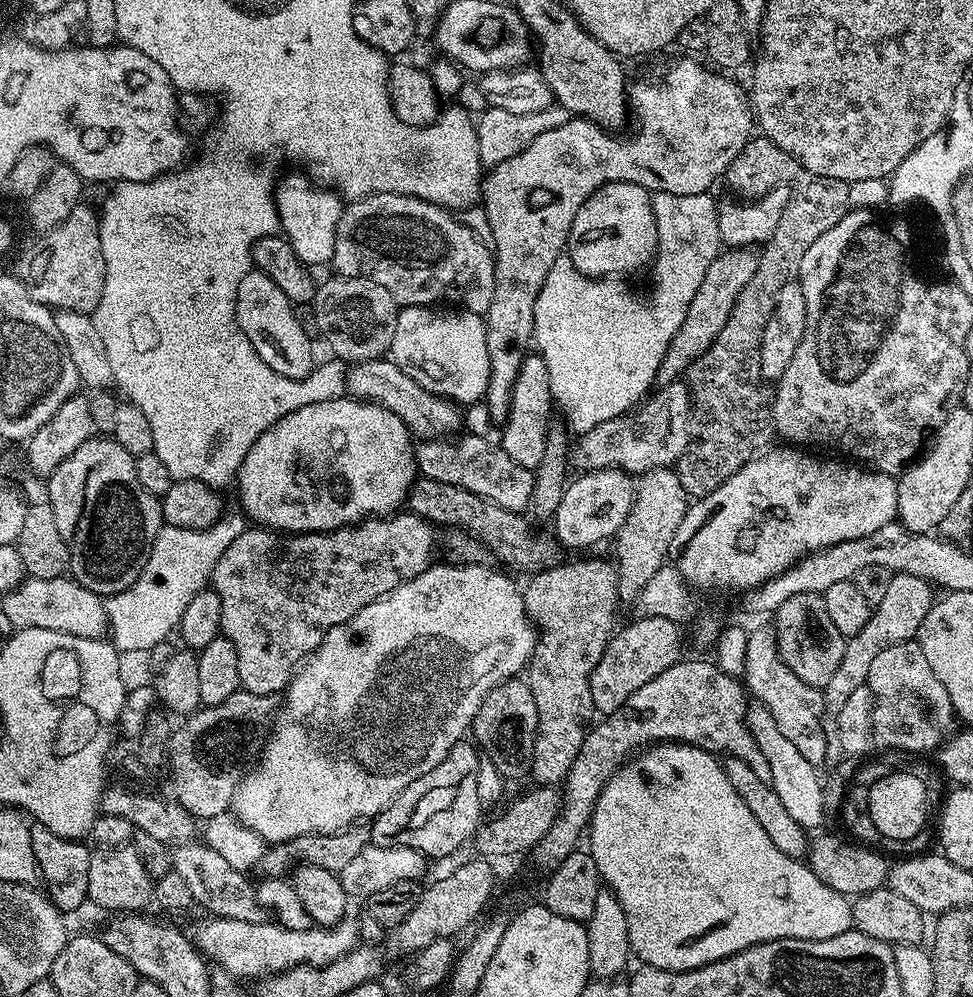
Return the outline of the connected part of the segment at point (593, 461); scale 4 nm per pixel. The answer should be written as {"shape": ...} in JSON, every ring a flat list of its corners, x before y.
{"shape":[[683,379,657,387,635,410,610,418,610,422,602,422,594,426,594,430,583,433,571,449,571,463,575,467,577,464,581,473,620,468,629,474,675,465,688,445,688,419,691,416,692,394]]}

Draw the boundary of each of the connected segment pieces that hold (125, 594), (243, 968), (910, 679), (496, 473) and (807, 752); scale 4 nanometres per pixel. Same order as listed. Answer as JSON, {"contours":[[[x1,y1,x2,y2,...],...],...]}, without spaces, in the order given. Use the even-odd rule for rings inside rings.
{"contours":[[[243,515,226,520,223,524,227,534,217,530,161,530,134,586,107,597,110,640,121,653,147,653,149,648,158,646,158,642,169,639,179,629,182,613,194,594,209,587,218,558,226,554,229,534,242,532,246,527]],[[208,918,208,921,201,926,200,933,194,936,194,943,200,949,200,955,205,961,226,970,230,975,237,978,245,978,244,976,263,978,274,972,285,972,286,969,299,964,322,965,334,962,339,956,345,956,347,952,357,947,358,939,356,940,356,924,351,918,339,920,337,924,331,926,313,926,306,930,290,930,275,922,242,922,234,918]],[[908,640,905,644,895,644,882,650,882,654,878,654,870,666,866,686,872,692,872,738,877,745,897,748,900,752,928,752,931,748,939,749,953,731,954,713,950,694,946,694,946,686,938,682,934,670,930,670,930,662,926,662,926,654,922,654,916,640]],[[461,435,459,438,428,438,432,440,426,441,422,446,419,445,416,448,416,466,419,475,430,480,446,482,450,486,462,486,506,510,523,513,531,505,534,494,536,477,533,469,518,466,518,462,514,462,514,458,510,458,510,454,506,454,506,450,500,447,499,443,492,441,491,444,484,436,463,436]],[[771,627,752,628,746,642,746,662,744,663,743,683,755,699,761,700,774,720,782,735,815,766,828,760,826,754,826,734,822,730,822,706,824,693,821,689,810,686,780,660,780,651,776,645,776,633]]]}

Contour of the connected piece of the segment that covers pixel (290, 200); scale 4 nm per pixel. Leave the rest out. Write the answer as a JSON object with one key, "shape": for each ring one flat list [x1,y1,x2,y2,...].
{"shape":[[307,175,288,177,275,191,276,211,280,213,283,235,292,244,294,254,303,264,327,265,334,254,336,231,342,211,342,200,337,193,317,186]]}

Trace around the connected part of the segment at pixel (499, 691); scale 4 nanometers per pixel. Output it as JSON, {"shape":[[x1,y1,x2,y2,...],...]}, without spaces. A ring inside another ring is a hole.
{"shape":[[523,679,503,680,484,695,478,714,472,719,470,729,479,751,500,767,500,773,506,778,512,776,527,777,530,772,529,761,532,759,536,727,538,726,538,706,534,694]]}

